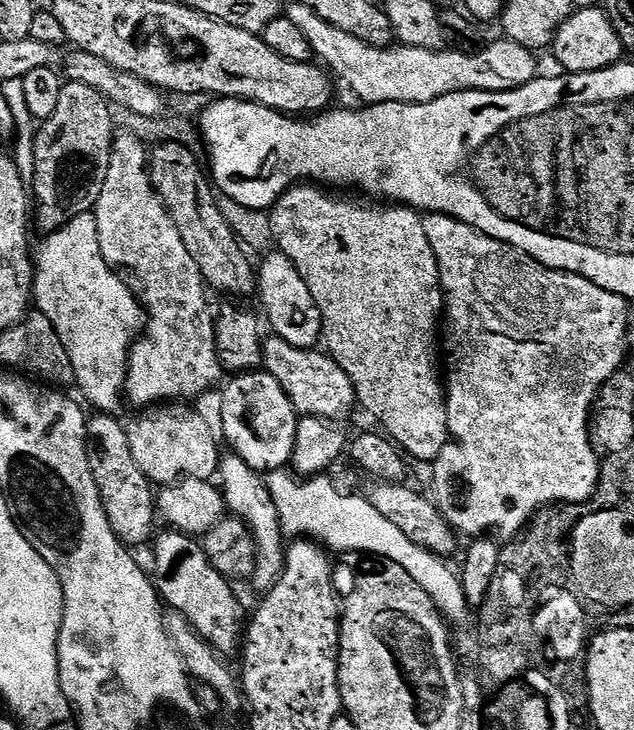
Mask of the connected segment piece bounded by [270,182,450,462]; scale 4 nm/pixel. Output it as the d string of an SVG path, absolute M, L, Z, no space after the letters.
M301 182L295 188L290 188L287 192L281 194L280 199L270 209L275 247L283 252L285 256L289 256L296 269L302 274L306 286L310 286L310 294L314 294L314 302L318 302L318 306L322 310L322 318L324 319L322 340L325 345L328 343L328 348L326 347L327 355L331 356L332 361L338 366L342 366L342 370L355 386L359 407L361 409L364 407L370 415L377 416L381 424L379 427L391 439L395 440L409 457L417 456L420 460L435 462L442 454L444 447L450 443L448 435L448 398L446 384L442 379L442 348L438 343L438 337L442 332L442 317L446 312L446 301L444 289L440 286L438 258L430 246L430 238L426 238L424 216L416 209L407 206L380 206L384 208L375 208L372 205L375 203L355 204L354 201L347 200L344 196L347 195L333 194L312 182Z

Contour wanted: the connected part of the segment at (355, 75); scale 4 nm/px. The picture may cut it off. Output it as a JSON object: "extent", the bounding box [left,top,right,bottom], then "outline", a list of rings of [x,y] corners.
{"extent":[286,2,538,105],"outline":[[[296,2],[289,8],[287,5],[286,14],[306,34],[313,53],[321,56],[319,59],[337,77],[340,75],[360,99],[357,101],[365,105],[386,102],[425,104],[455,92],[505,92],[521,88],[538,76],[537,53],[507,38],[497,38],[483,50],[460,50],[464,52],[435,52],[429,48],[407,46],[376,48],[373,44],[362,42],[362,38],[354,38],[354,34],[346,34],[346,30],[326,22],[302,2]]]}

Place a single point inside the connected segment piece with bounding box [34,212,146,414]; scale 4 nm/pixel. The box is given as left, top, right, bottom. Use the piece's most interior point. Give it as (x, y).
(87, 301)

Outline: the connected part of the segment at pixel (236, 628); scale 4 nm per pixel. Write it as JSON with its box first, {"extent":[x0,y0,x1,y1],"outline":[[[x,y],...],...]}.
{"extent":[154,531,246,654],"outline":[[[161,531],[154,540],[154,545],[156,544],[154,583],[163,603],[184,616],[196,629],[197,634],[203,636],[217,652],[227,654],[234,651],[236,643],[237,648],[241,643],[242,633],[246,628],[246,612],[244,616],[244,608],[240,605],[235,590],[231,588],[233,585],[229,577],[222,575],[212,565],[210,558],[206,558],[203,543],[199,539],[186,532],[167,531],[164,533]]]}

